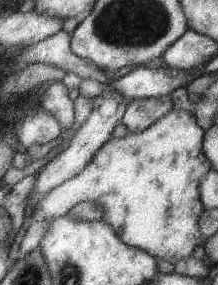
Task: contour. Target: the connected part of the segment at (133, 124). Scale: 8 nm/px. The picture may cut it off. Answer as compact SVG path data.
M171 94L150 99L131 100L122 118L129 133L147 130L154 122L173 110Z

